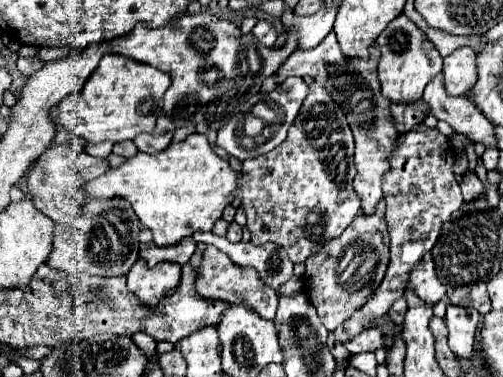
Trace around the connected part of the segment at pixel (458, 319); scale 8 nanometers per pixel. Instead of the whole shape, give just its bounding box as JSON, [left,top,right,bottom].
[445,305,479,359]

